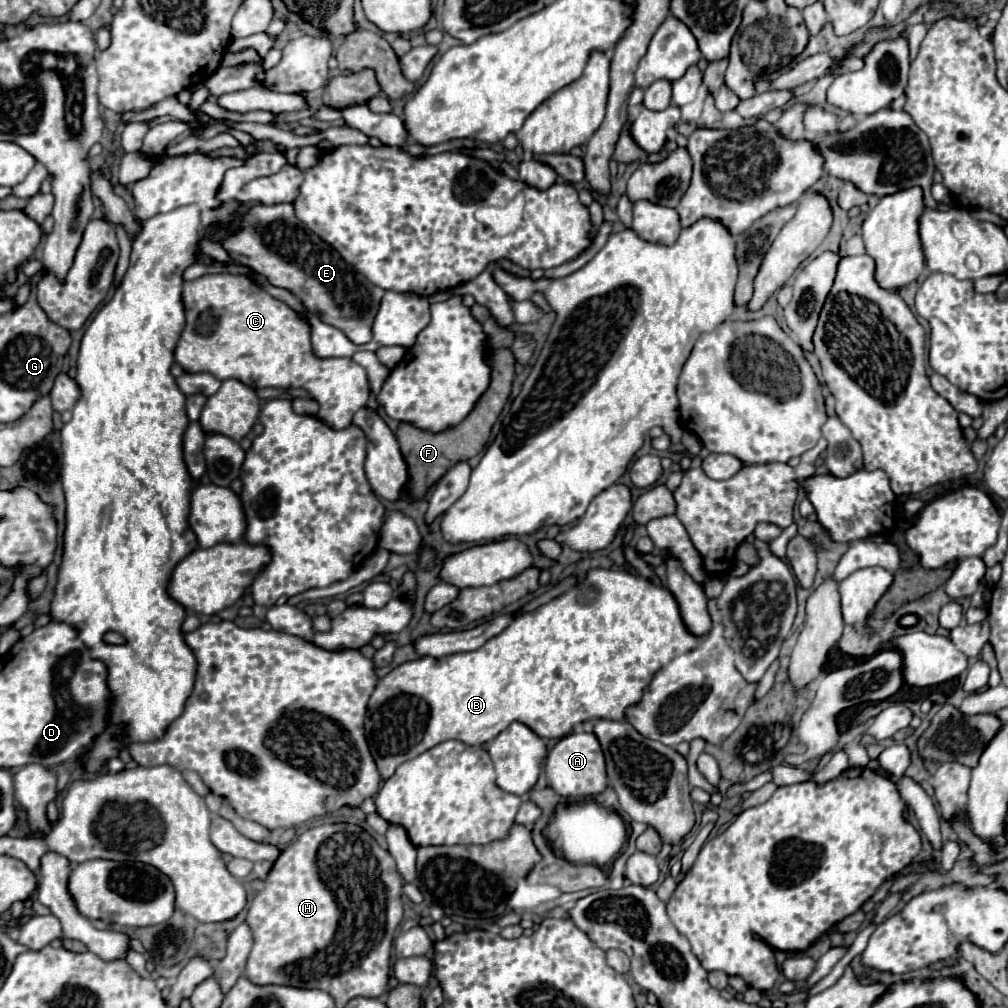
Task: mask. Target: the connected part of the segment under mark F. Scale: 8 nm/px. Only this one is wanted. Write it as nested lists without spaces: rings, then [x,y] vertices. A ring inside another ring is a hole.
[[[498,349],[486,357],[486,363],[492,369],[490,387],[484,391],[484,395],[478,399],[478,403],[474,405],[474,409],[462,423],[458,423],[456,427],[450,427],[446,431],[440,431],[440,433],[418,429],[412,423],[400,423],[400,427],[396,429],[396,439],[400,443],[400,451],[412,473],[412,483],[408,483],[410,499],[422,497],[428,491],[428,487],[434,481],[438,481],[450,467],[478,455],[484,449],[484,445],[488,443],[490,429],[492,429],[494,421],[498,419],[504,403],[510,397],[512,379],[514,379],[514,355],[510,349]],[[504,367],[506,367],[506,375],[504,375]]]

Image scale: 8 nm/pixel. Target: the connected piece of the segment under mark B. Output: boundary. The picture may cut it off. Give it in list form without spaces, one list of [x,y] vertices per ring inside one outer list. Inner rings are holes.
[[[592,569],[586,577],[584,583],[572,587],[570,591],[562,593],[560,597],[552,599],[546,605],[540,605],[538,609],[524,613],[520,617],[516,617],[512,621],[510,627],[506,627],[500,635],[492,637],[490,641],[486,641],[478,651],[470,651],[470,653],[454,653],[454,655],[446,655],[440,659],[434,657],[420,657],[416,661],[408,661],[398,665],[396,669],[392,669],[384,679],[378,681],[370,701],[368,701],[368,715],[366,715],[366,741],[370,745],[372,757],[378,765],[378,771],[382,775],[382,779],[390,777],[394,773],[394,769],[398,765],[402,765],[404,761],[410,761],[414,757],[418,757],[420,753],[432,749],[434,745],[448,741],[448,739],[460,739],[466,745],[482,745],[492,741],[500,731],[504,731],[512,721],[520,721],[524,725],[528,725],[536,735],[546,737],[546,739],[560,739],[564,735],[568,735],[572,731],[572,727],[576,723],[582,721],[590,721],[590,719],[614,719],[614,721],[626,721],[626,709],[636,705],[642,695],[644,689],[650,685],[652,677],[666,667],[674,657],[688,653],[690,649],[694,649],[700,643],[700,637],[692,635],[678,611],[678,603],[674,603],[674,595],[662,587],[656,585],[652,579],[640,577],[640,575],[632,575],[628,571],[612,571],[612,569]]]

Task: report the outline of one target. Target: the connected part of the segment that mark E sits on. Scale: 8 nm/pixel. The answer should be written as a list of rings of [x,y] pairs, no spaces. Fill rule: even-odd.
[[[292,203],[258,205],[248,209],[240,219],[238,233],[222,241],[226,251],[240,265],[250,265],[264,275],[274,287],[292,291],[324,323],[340,329],[352,343],[364,345],[372,337],[372,323],[380,307],[384,289],[372,285],[364,275],[354,271],[338,251],[312,233],[296,215]]]

